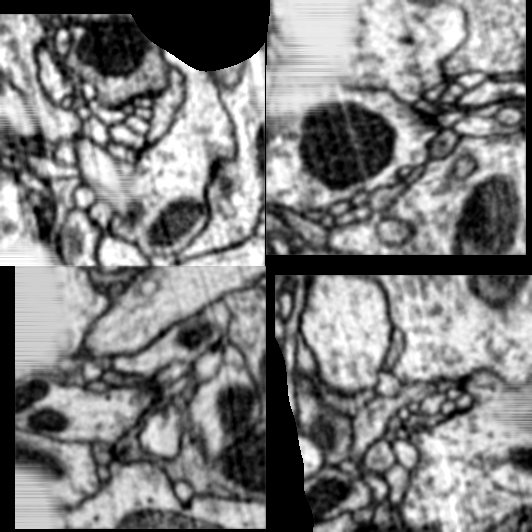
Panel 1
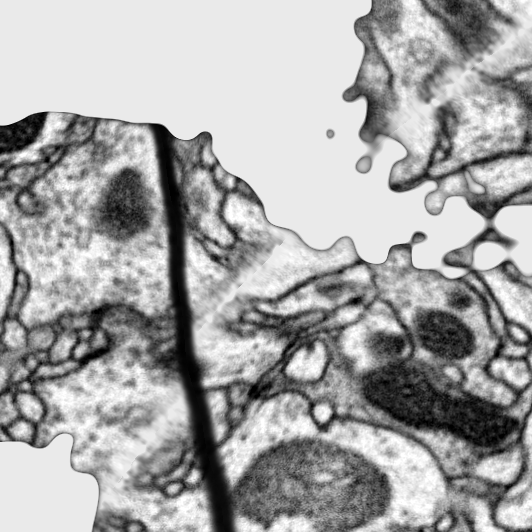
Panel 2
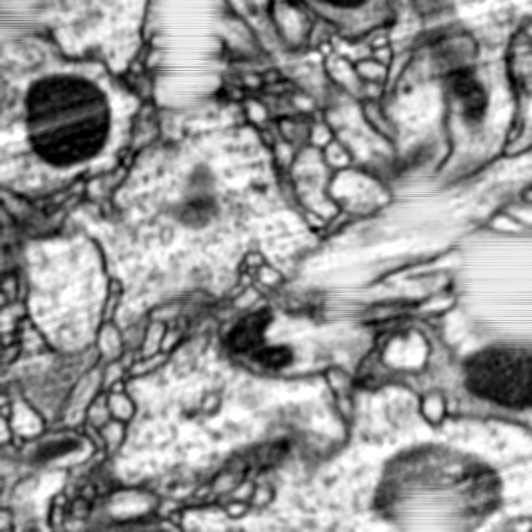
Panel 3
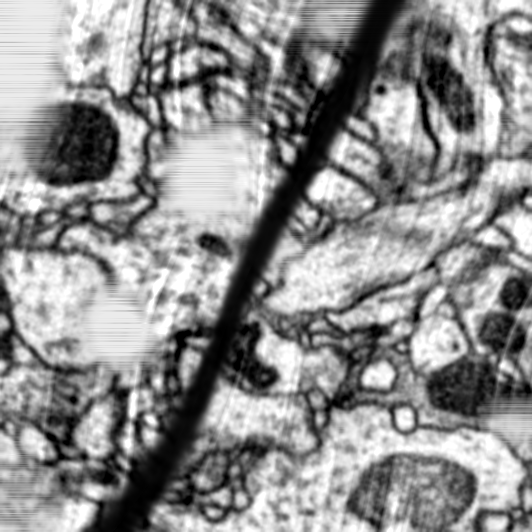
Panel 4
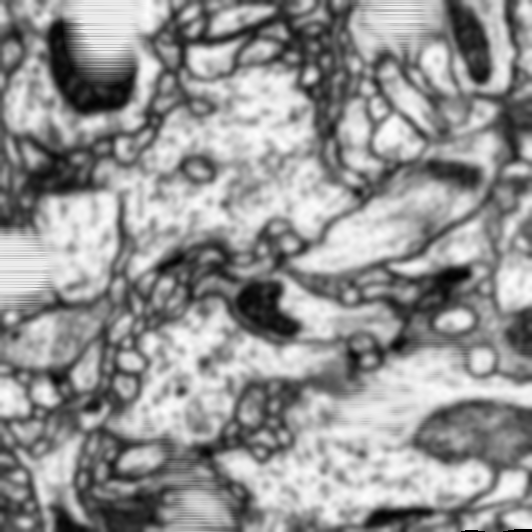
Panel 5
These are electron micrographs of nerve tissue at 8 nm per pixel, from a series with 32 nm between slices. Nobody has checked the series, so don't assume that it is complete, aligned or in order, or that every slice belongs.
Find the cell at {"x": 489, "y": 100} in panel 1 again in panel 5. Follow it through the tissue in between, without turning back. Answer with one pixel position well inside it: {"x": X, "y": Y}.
{"x": 226, "y": 24}

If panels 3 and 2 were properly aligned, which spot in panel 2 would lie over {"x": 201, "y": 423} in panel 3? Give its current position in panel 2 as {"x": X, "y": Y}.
{"x": 125, "y": 431}

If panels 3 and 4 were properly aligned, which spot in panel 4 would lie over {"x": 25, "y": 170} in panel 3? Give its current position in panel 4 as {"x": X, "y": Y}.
{"x": 20, "y": 188}

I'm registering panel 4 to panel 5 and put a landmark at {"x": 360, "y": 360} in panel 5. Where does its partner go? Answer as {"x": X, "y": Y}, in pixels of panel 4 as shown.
{"x": 314, "y": 414}

